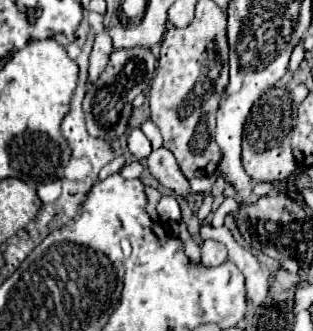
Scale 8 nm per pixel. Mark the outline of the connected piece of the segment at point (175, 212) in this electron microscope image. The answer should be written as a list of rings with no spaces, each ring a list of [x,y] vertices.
[[[161,196],[159,204],[157,204],[157,212],[159,212],[159,218],[165,222],[165,220],[179,221],[182,218],[181,210],[177,200],[173,196]]]

